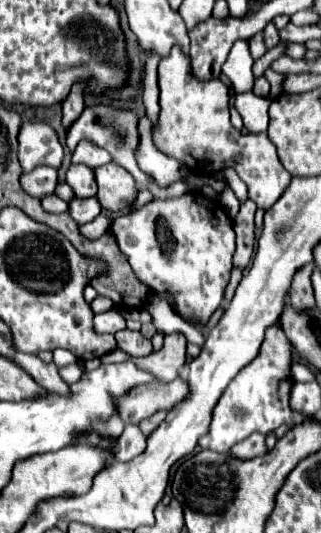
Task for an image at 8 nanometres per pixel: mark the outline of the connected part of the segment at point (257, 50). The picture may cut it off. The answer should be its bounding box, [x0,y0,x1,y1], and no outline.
[249,32,267,60]

